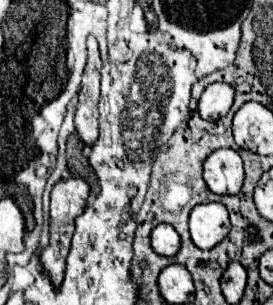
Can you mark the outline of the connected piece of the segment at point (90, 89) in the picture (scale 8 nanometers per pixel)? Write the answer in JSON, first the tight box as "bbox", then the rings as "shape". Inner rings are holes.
{"bbox":[74,36,100,144],"shape":[[[88,36],[88,64],[82,74],[82,88],[78,92],[78,108],[74,114],[76,132],[84,144],[98,140],[98,98],[100,98],[100,52],[96,38]]]}

